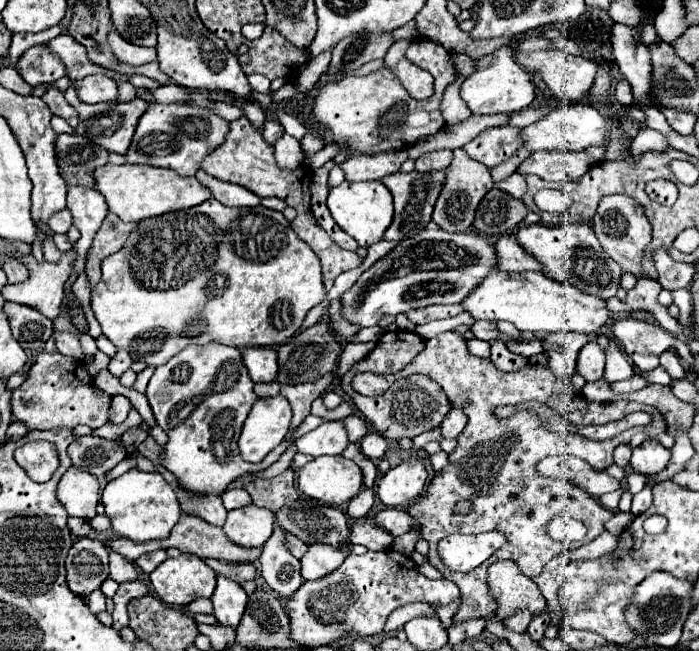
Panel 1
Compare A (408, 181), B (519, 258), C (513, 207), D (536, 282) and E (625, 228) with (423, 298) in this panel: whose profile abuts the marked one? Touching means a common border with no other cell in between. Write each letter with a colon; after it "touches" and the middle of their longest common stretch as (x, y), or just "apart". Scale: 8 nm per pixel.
A: touches (412, 236)
B: touches (496, 256)
C: touches (480, 232)
D: touches (477, 286)
E: apart

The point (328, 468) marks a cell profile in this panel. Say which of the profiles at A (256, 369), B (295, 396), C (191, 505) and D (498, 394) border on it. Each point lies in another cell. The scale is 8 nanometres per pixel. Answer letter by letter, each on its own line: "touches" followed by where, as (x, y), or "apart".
A: apart
B: apart
C: apart
D: apart

